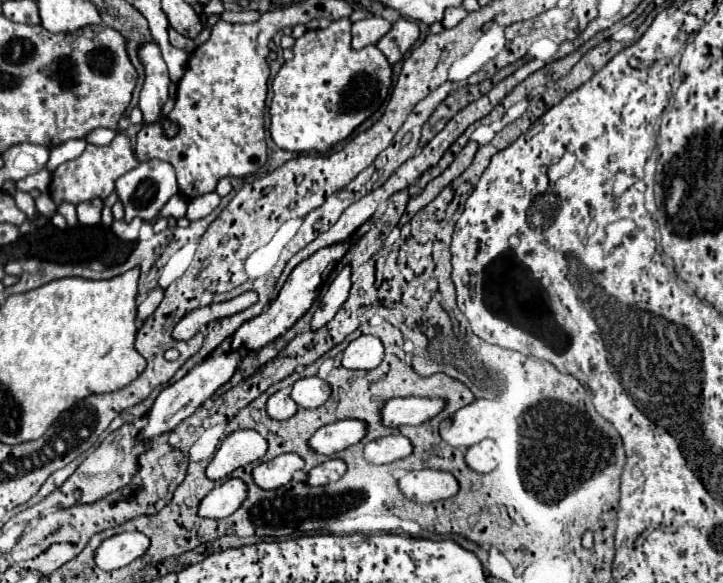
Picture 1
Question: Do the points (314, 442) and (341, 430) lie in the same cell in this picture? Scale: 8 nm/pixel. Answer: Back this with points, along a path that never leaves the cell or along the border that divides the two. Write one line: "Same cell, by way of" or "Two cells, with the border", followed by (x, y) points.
Same cell, by way of (323, 442)

